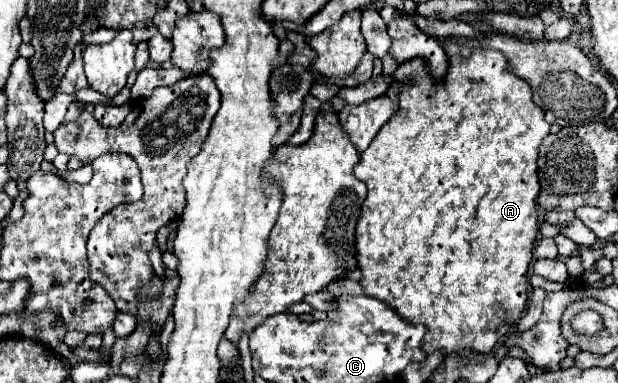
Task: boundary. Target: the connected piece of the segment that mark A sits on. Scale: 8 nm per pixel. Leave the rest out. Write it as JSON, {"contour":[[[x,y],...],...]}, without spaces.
{"contour":[[[444,43],[444,49],[450,57],[450,69],[444,77],[444,81],[438,85],[432,77],[428,77],[428,69],[422,65],[422,61],[408,61],[398,65],[392,79],[396,83],[390,85],[386,97],[392,97],[398,101],[396,115],[380,129],[380,135],[374,137],[370,147],[362,153],[360,163],[354,165],[354,175],[362,179],[368,187],[366,201],[362,205],[362,215],[356,223],[356,261],[358,269],[362,271],[360,285],[364,287],[364,293],[368,297],[374,297],[378,301],[388,303],[402,319],[408,323],[422,323],[428,333],[422,339],[424,353],[430,355],[434,351],[442,351],[442,357],[458,355],[458,353],[490,353],[494,345],[510,331],[510,327],[516,325],[516,321],[522,317],[526,301],[528,301],[528,271],[532,265],[532,249],[534,241],[538,237],[538,209],[536,209],[536,197],[540,193],[538,173],[536,173],[536,159],[538,159],[538,147],[542,139],[548,135],[550,125],[544,119],[544,111],[532,101],[532,91],[528,83],[518,79],[506,69],[506,59],[500,51],[490,49],[478,49],[468,59],[458,55],[456,43]]]}

